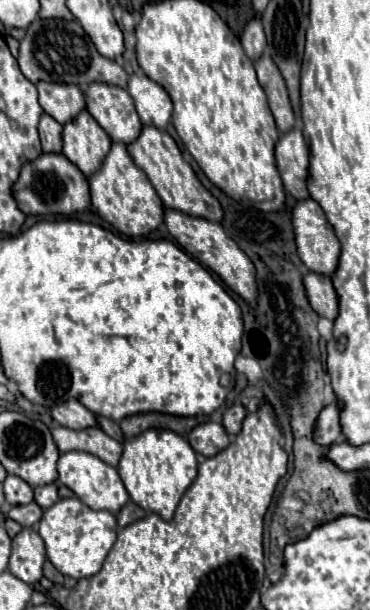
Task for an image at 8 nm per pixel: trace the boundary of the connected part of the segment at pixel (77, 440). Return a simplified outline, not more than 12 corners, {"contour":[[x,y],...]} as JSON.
{"contour":[[52,427],[62,453],[86,451],[116,467],[122,445],[98,427]]}

